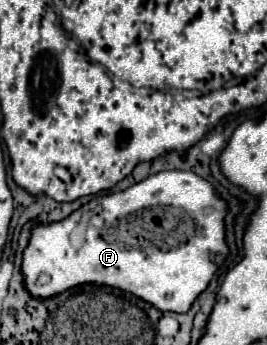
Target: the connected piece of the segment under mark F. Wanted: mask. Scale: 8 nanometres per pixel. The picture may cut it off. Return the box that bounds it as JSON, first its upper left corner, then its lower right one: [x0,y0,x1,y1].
[22,170,228,312]

